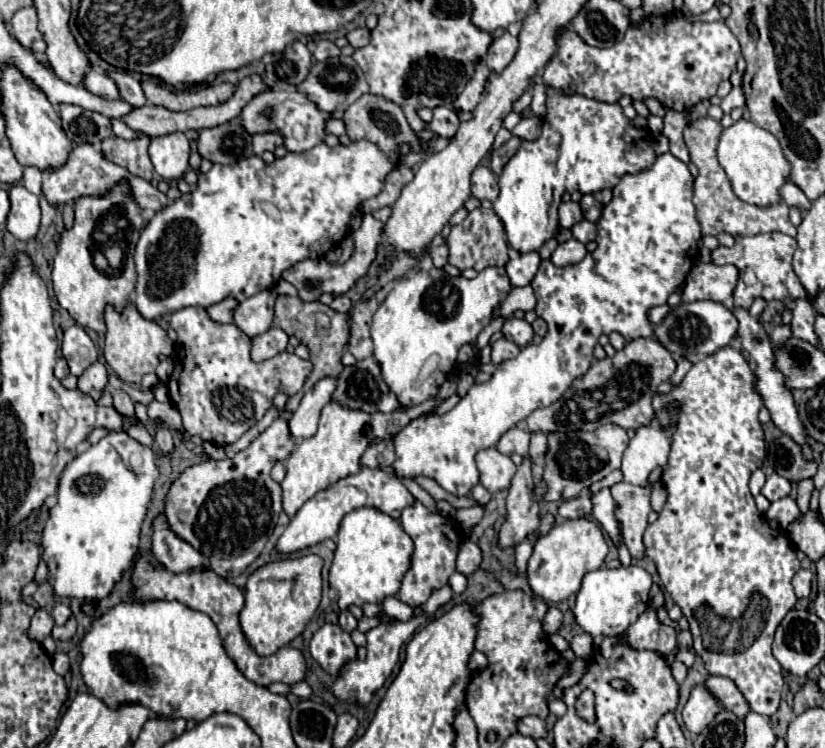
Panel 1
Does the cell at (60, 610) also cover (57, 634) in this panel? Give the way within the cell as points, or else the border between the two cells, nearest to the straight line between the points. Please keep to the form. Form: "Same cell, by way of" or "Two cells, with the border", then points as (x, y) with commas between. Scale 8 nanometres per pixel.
Two cells, with the border (55, 625), (64, 625), (71, 617), (71, 614)

